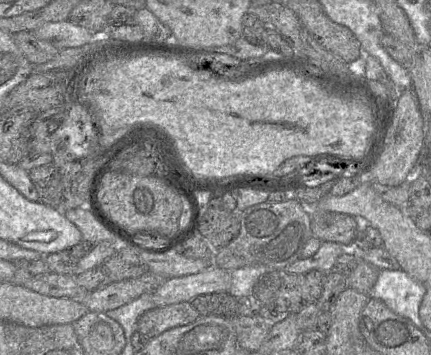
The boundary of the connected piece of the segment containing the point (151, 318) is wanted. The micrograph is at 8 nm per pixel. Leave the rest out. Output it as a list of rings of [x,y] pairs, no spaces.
[[[190,302],[156,307],[138,319],[137,331],[148,338],[153,338],[171,328],[190,324],[200,316]]]

